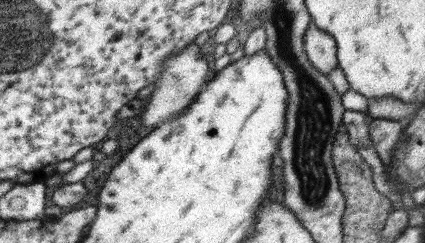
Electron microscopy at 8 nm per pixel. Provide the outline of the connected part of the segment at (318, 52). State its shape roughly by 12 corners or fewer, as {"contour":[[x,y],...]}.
{"contour":[[310,22],[303,49],[321,74],[336,68],[335,40]]}

